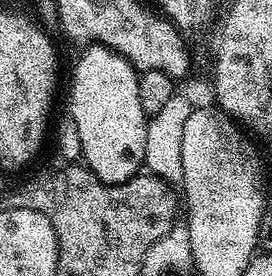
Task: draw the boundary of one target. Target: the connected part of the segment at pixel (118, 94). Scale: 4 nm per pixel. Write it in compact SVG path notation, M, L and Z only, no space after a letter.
M93 44L85 47L84 52L76 60L76 69L72 72L72 89L68 92L68 108L71 120L78 126L78 142L80 143L80 155L86 167L92 171L104 184L121 184L141 171L146 154L146 126L148 125L148 115L142 110L142 101L138 98L138 82L140 72L128 61L125 56L120 56L114 50L103 48L100 44Z

